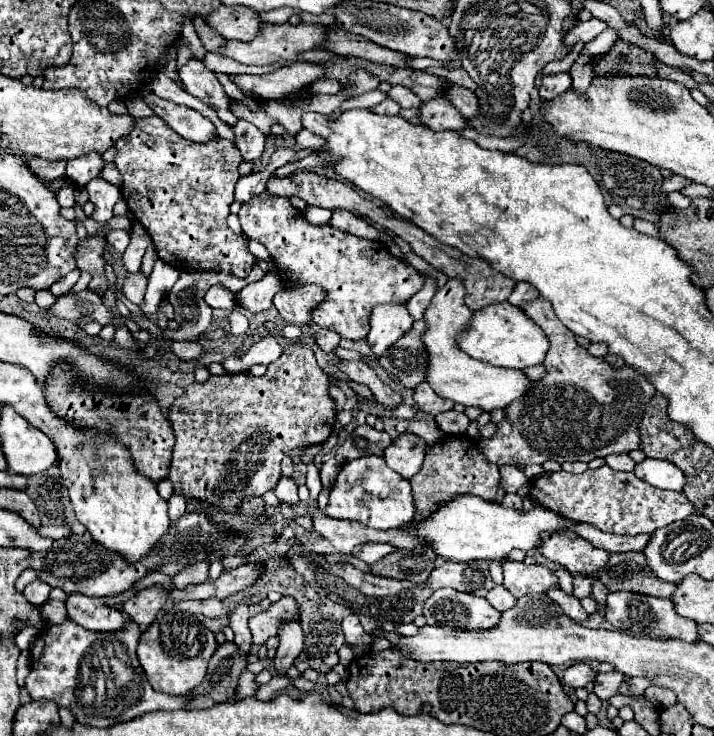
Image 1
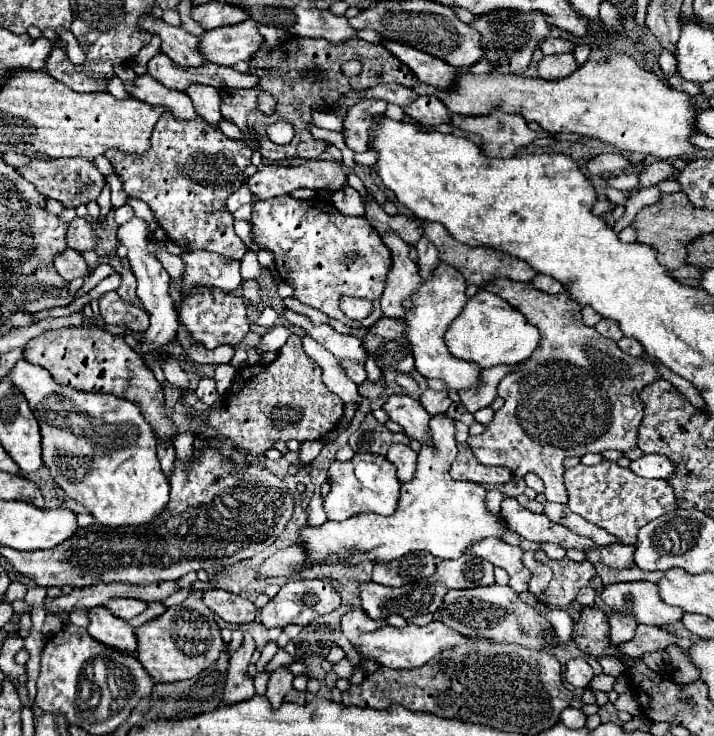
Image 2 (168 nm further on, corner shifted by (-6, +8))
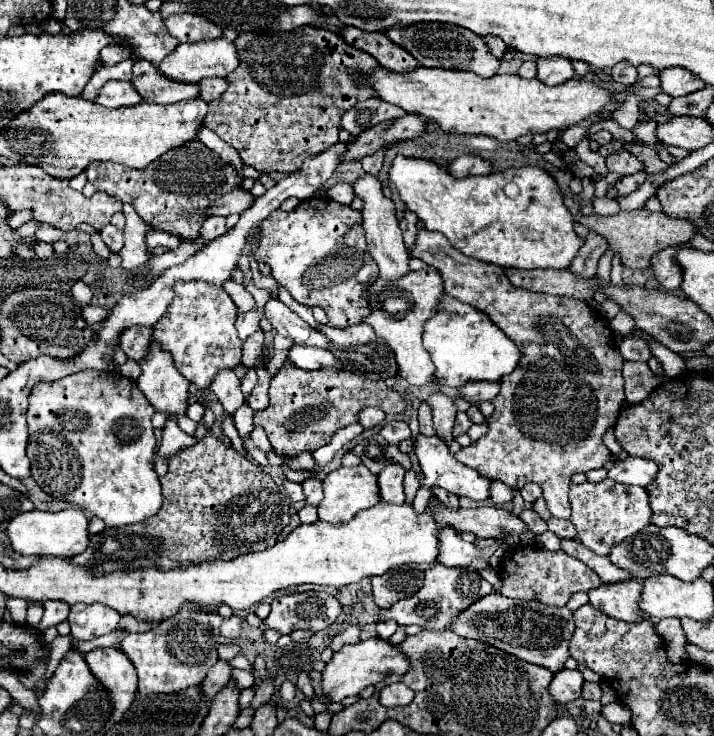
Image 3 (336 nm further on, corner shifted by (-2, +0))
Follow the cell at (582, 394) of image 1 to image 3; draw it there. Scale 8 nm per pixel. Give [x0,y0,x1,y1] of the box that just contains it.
[410,229,626,519]

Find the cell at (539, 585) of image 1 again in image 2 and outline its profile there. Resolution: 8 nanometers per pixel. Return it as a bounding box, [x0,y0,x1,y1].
[468,539,528,593]

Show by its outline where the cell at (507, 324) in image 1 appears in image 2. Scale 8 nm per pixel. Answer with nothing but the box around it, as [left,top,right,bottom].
[444,291,540,369]

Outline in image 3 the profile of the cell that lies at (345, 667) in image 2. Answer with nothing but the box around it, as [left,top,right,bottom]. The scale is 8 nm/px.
[322,639,410,701]

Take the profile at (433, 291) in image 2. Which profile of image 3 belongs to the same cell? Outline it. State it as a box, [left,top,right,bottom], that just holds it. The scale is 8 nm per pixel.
[366,267,444,387]

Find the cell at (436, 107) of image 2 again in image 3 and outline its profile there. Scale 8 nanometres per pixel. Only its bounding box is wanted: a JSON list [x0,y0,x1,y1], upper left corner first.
[342,113,426,161]

